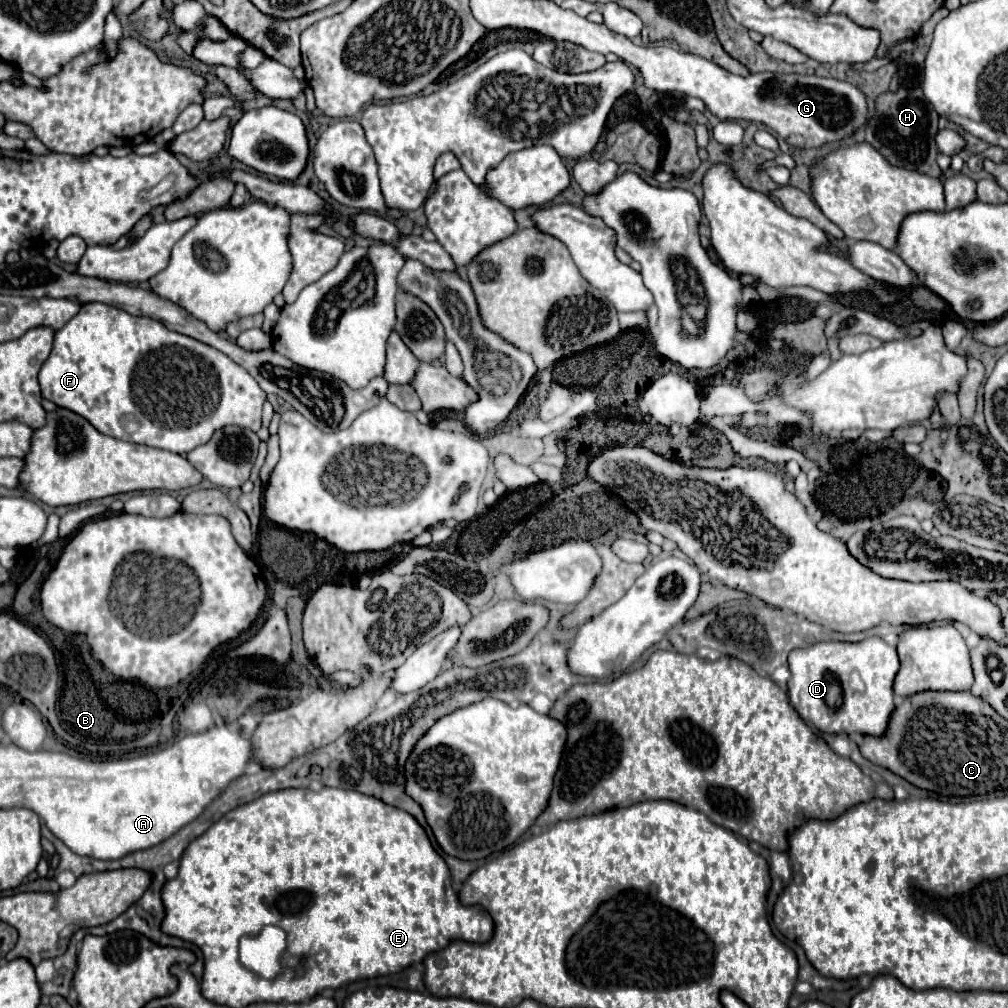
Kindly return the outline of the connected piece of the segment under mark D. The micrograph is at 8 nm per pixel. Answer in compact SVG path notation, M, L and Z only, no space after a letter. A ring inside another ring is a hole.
M880 637L862 641L820 641L812 647L792 649L788 655L790 679L788 695L798 715L824 733L860 733L882 735L894 709L892 683L898 673L898 653ZM852 673L860 675L860 687L854 685Z

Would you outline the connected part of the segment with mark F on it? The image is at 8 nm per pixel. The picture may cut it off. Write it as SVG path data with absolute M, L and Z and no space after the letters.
M86 303L80 307L80 311L62 327L56 331L56 339L54 339L54 347L50 357L42 363L40 373L38 373L38 383L40 383L40 393L44 399L56 403L58 407L66 407L78 415L82 415L86 421L90 421L100 433L110 435L114 439L122 439L122 441L130 441L130 443L140 443L140 445L148 445L148 447L158 447L158 449L166 449L178 455L186 455L190 453L194 447L208 443L208 439L212 437L212 433L216 429L222 429L224 425L240 425L240 427L248 427L252 431L258 431L262 421L262 403L266 401L266 393L260 389L260 385L254 381L254 377L242 369L240 365L236 365L228 355L212 349L210 345L204 345L192 337L184 337L182 333L170 331L168 327L164 327L162 323L148 319L148 317L134 317L122 309L110 307L106 303Z

